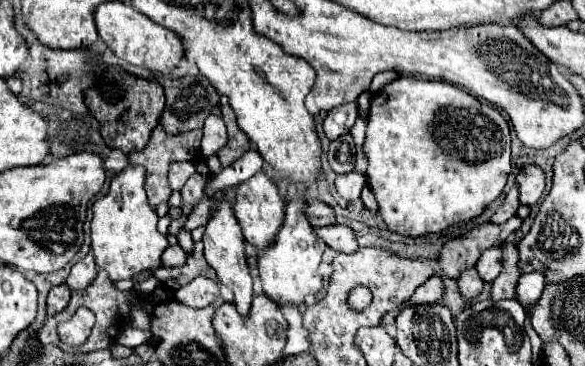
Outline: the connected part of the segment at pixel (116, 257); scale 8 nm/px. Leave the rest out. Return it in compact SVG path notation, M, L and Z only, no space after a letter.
M129 164L125 170L115 174L105 198L93 202L91 250L97 268L107 270L111 280L131 278L141 270L157 268L161 264L163 250L169 246L167 238L157 232L159 216L155 214L155 208L147 202L143 180L145 168Z

